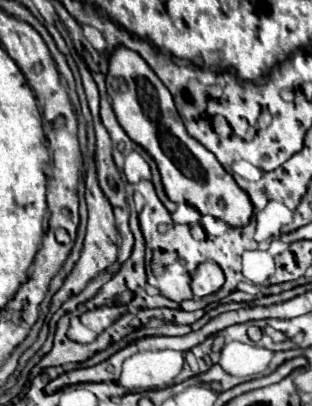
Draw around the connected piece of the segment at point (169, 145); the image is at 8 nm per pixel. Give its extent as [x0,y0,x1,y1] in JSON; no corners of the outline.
[106,44,254,228]

